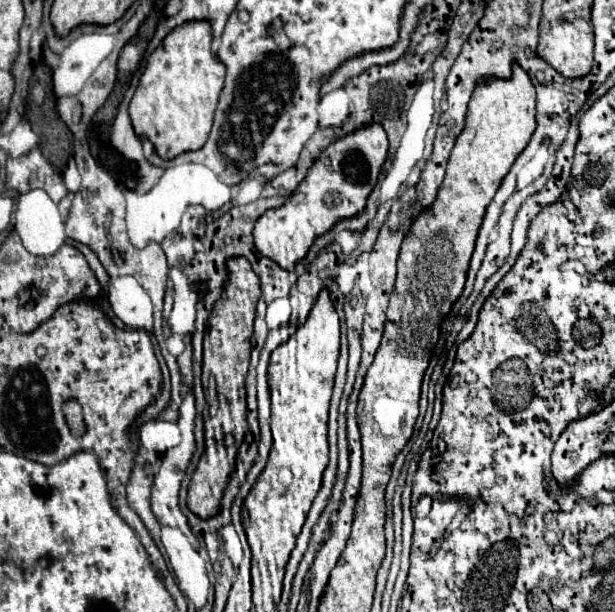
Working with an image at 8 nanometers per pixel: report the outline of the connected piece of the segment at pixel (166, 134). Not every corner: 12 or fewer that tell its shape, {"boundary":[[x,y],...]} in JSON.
{"boundary":[[209,21],[149,55],[129,115],[163,159],[205,145],[225,81]]}

